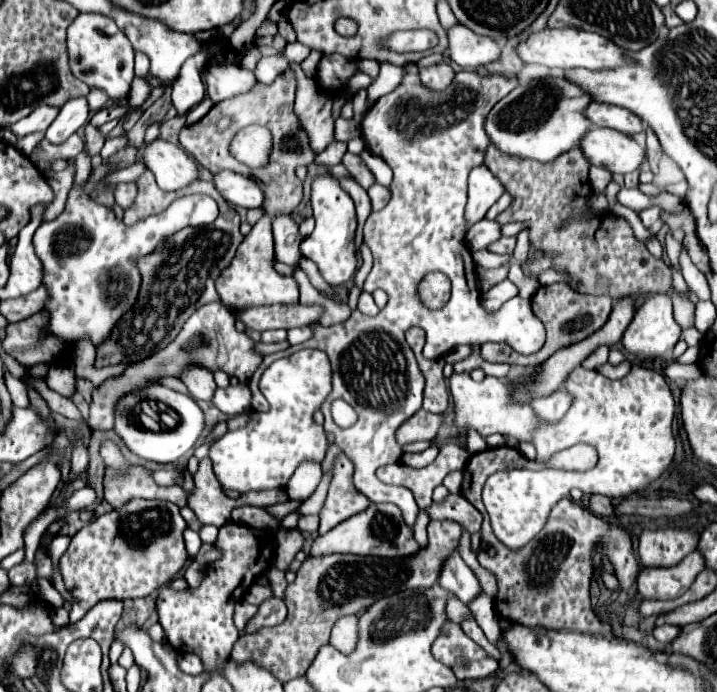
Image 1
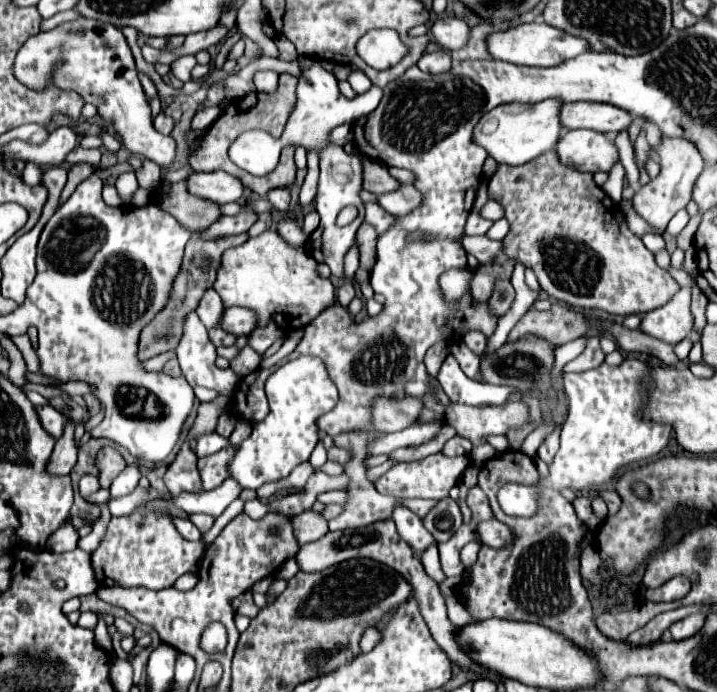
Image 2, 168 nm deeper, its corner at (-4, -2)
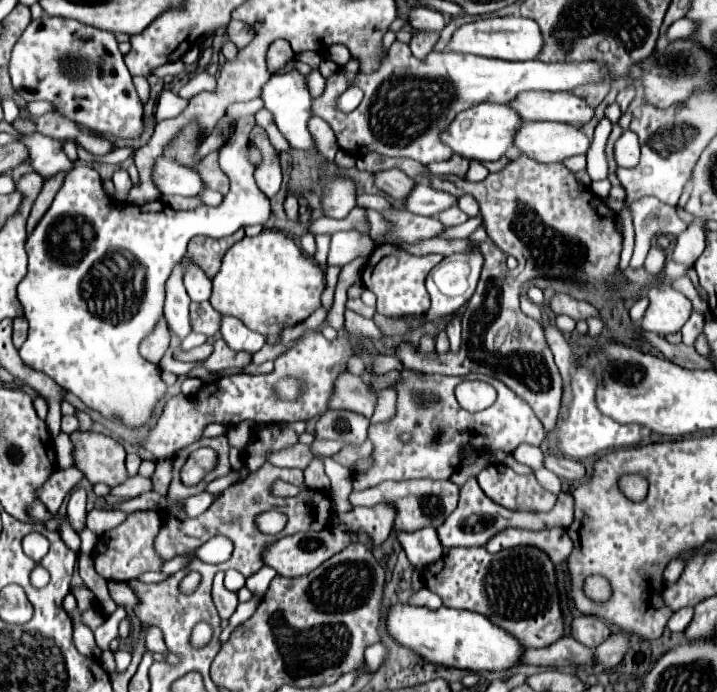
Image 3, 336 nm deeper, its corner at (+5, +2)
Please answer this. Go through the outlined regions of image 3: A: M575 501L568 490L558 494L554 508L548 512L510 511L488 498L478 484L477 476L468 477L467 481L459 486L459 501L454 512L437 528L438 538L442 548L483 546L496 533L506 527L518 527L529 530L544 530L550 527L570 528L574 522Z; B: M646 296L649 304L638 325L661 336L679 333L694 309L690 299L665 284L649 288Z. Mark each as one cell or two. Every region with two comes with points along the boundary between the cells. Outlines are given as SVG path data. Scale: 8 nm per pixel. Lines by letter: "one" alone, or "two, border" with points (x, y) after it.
A: one
B: one

